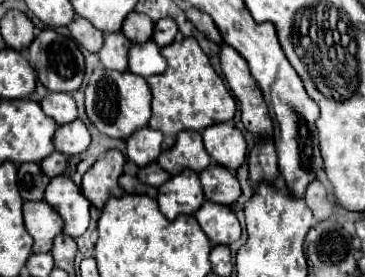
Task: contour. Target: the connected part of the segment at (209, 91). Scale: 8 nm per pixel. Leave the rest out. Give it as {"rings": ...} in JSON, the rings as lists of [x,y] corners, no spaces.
{"rings":[[[181,38],[161,50],[167,60],[167,70],[161,76],[149,76],[149,88],[153,92],[151,100],[151,120],[149,128],[163,132],[163,150],[169,150],[175,144],[175,138],[183,130],[205,130],[211,124],[233,120],[235,100],[225,88],[221,76],[209,64],[207,54],[199,48],[195,38]]]}

